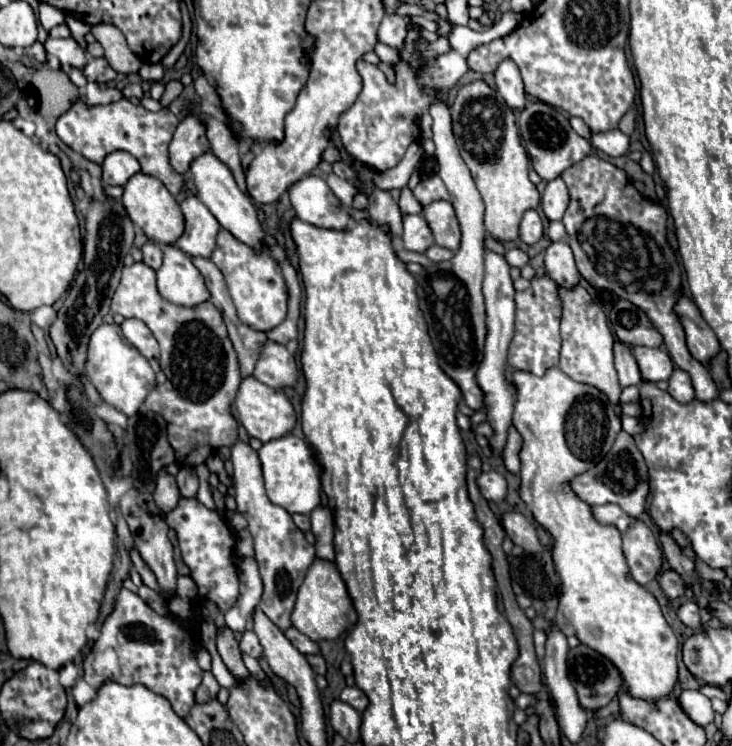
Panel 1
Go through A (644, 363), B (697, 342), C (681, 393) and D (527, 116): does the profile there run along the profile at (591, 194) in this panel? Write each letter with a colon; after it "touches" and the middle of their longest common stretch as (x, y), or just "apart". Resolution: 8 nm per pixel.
A: touches (670, 356)
B: touches (684, 335)
C: touches (689, 378)
D: touches (575, 162)

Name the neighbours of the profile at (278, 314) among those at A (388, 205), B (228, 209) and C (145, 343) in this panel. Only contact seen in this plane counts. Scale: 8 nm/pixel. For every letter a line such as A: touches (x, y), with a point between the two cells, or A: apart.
A: apart
B: touches (242, 242)
C: apart

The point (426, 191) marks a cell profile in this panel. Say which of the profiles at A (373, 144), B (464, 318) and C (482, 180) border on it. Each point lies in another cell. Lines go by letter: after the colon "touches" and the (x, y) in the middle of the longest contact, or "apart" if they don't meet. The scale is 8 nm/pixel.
A: apart
B: touches (444, 184)
C: apart

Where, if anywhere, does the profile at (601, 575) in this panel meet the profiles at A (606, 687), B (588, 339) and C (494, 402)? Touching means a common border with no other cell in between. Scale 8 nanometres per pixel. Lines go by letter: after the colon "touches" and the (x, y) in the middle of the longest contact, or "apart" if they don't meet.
A: touches (605, 658)
B: touches (592, 385)
C: touches (514, 399)

